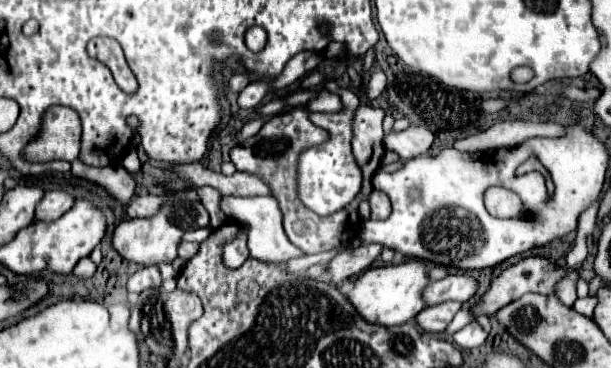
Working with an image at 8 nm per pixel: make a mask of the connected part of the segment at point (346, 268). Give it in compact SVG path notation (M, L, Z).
M360 245L358 249L344 249L328 263L328 271L332 273L332 283L338 285L348 277L356 277L362 271L370 269L370 265L380 257L382 245Z

